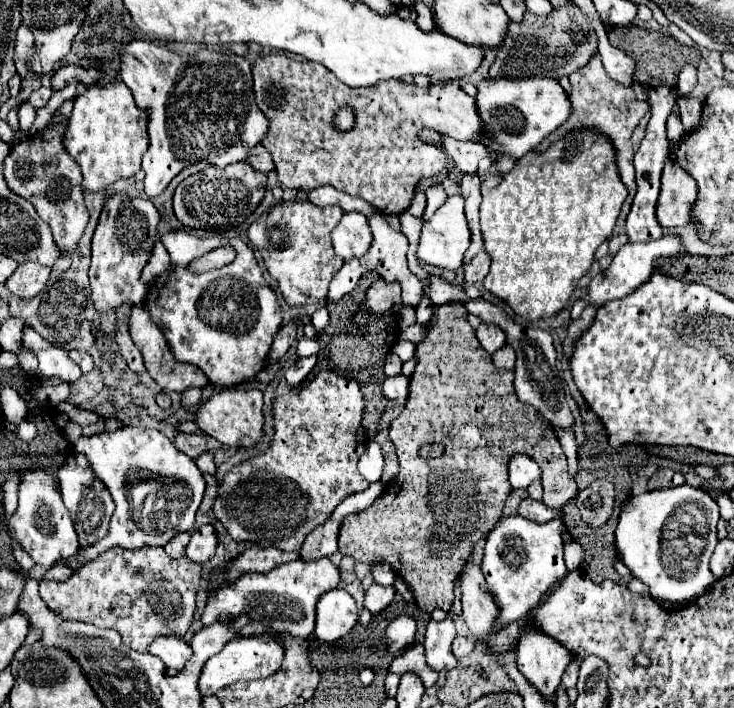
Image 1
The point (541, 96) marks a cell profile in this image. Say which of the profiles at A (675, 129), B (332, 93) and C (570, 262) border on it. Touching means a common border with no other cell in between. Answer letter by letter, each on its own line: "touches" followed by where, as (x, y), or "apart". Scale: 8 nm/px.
A: apart
B: touches (483, 121)
C: touches (524, 154)

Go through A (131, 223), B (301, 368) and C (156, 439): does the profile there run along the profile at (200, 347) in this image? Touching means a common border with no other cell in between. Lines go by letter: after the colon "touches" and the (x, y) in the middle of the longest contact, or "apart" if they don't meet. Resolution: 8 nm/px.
A: touches (146, 294)
B: apart
C: apart

